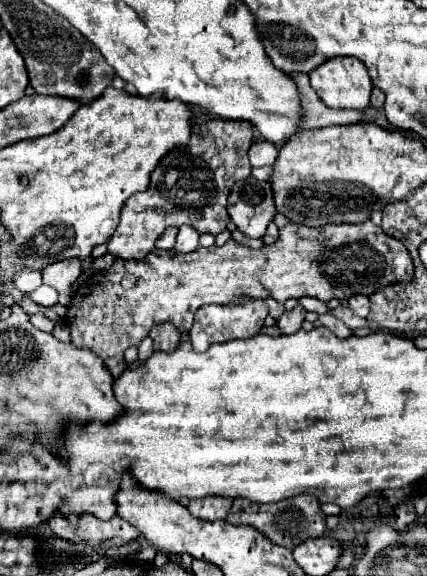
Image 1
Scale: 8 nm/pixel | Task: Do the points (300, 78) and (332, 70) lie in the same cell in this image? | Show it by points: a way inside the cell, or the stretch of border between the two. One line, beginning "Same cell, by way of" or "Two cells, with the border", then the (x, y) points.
Two cells, with the border (308, 74), (311, 87), (319, 96), (319, 99), (325, 105), (327, 105), (327, 107), (333, 109), (346, 109), (363, 112)

